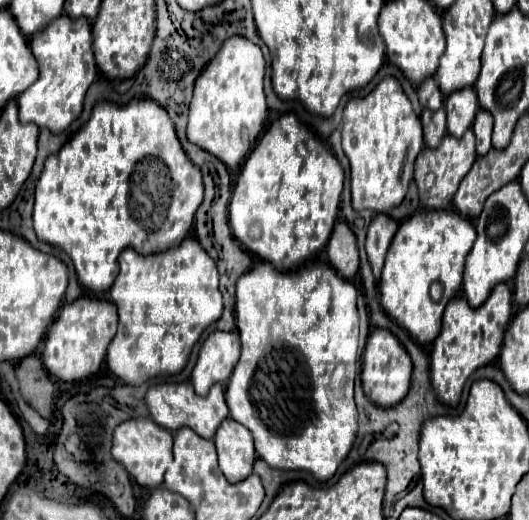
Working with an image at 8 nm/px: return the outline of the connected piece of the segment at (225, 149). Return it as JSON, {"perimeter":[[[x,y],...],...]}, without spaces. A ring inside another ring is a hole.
{"perimeter":[[[236,35],[234,39],[226,39],[222,51],[218,51],[206,71],[196,79],[188,115],[188,139],[216,159],[222,159],[228,169],[242,165],[264,129],[268,117],[264,71],[266,63],[260,47]]]}

